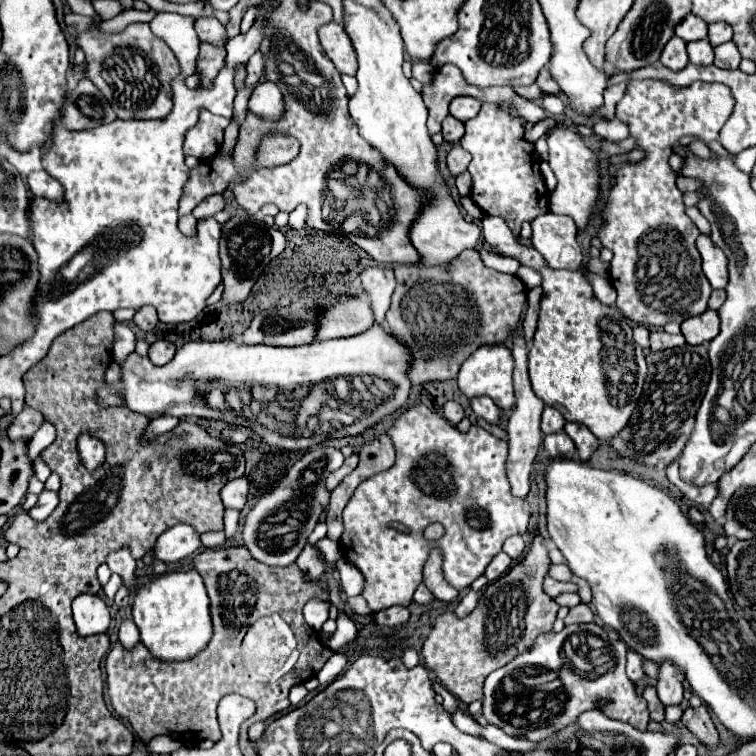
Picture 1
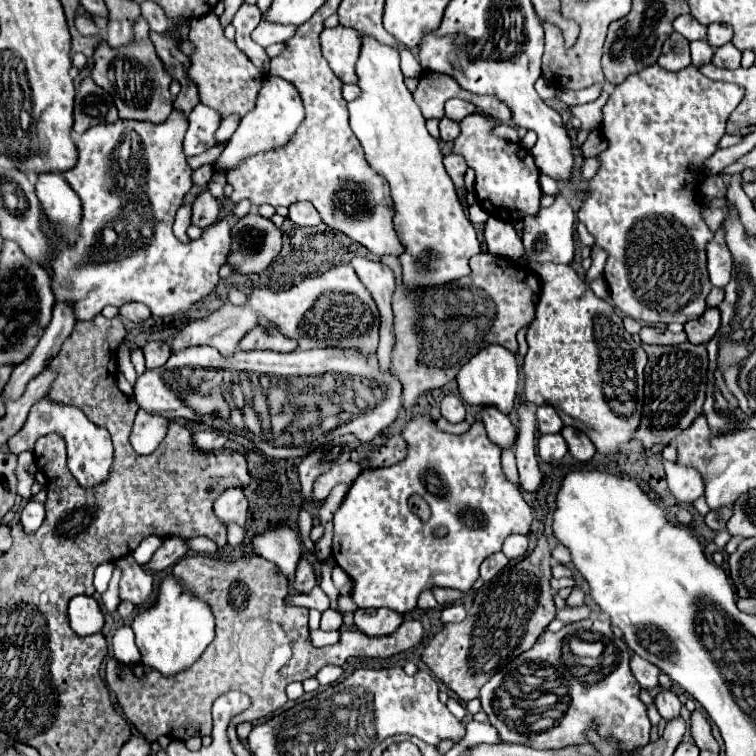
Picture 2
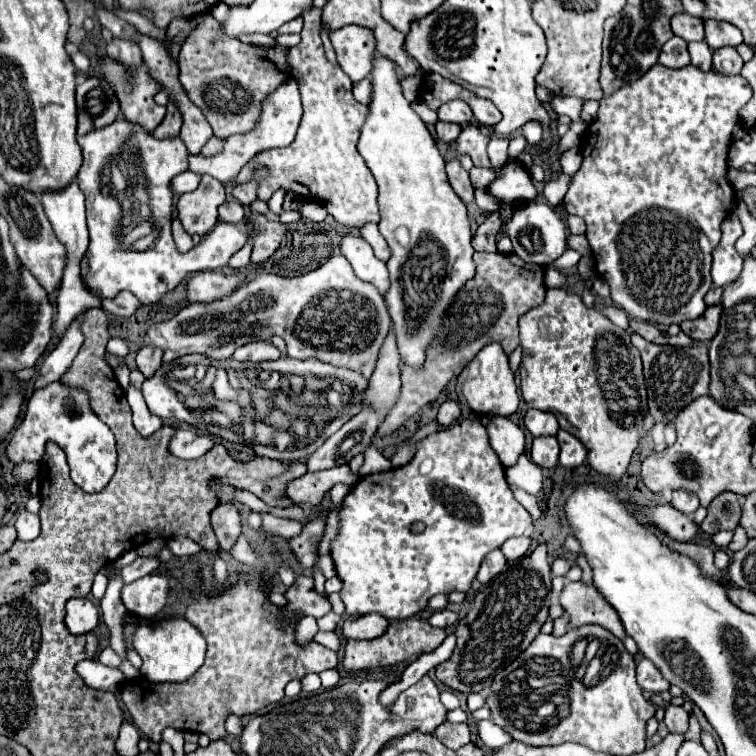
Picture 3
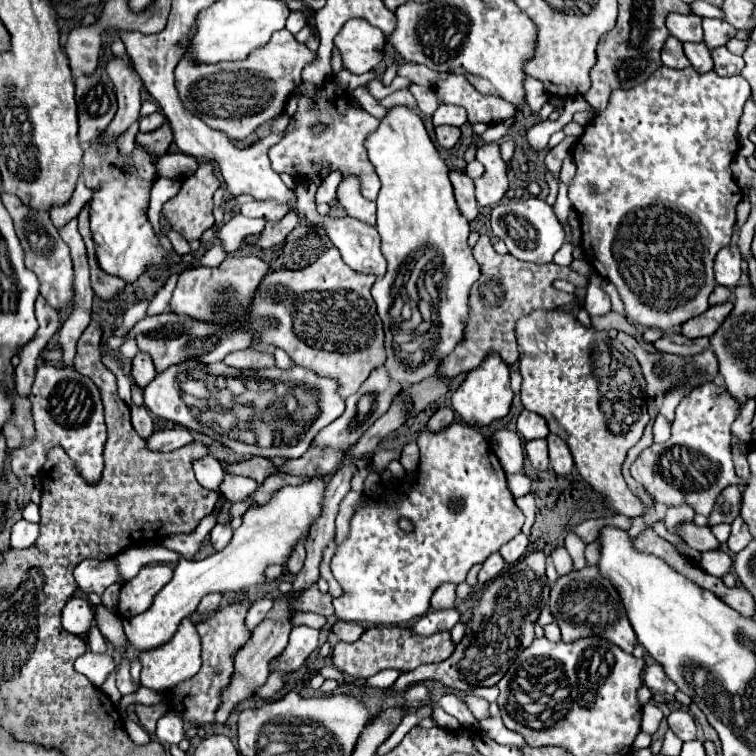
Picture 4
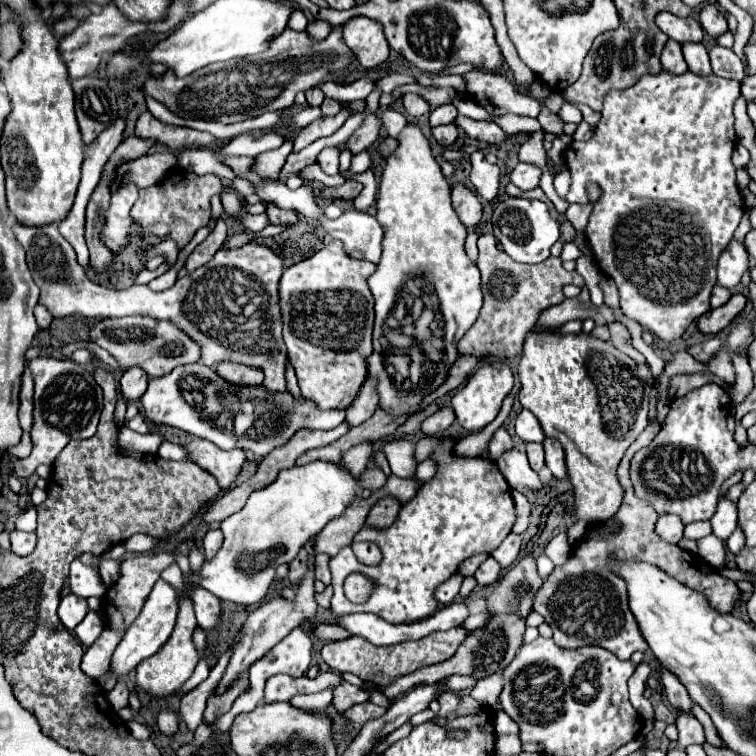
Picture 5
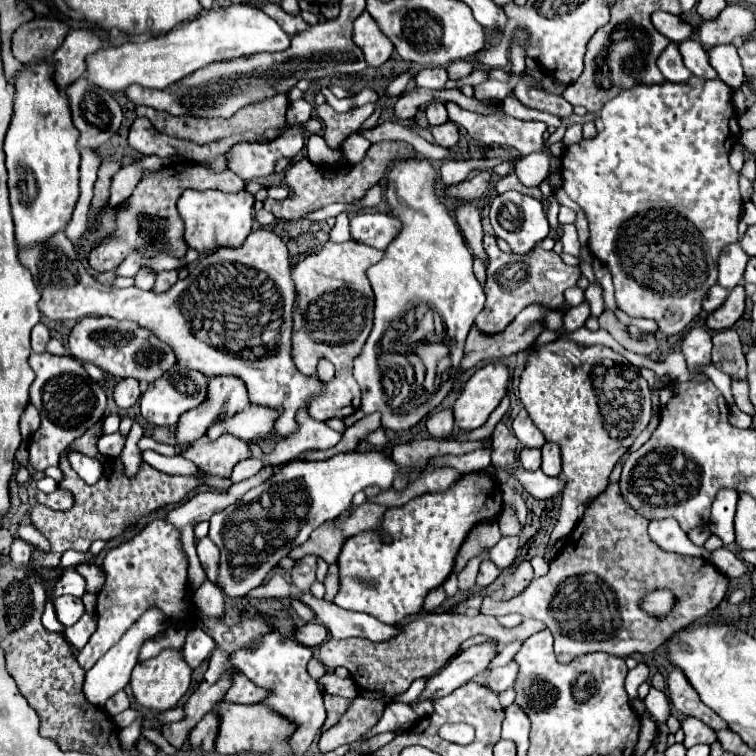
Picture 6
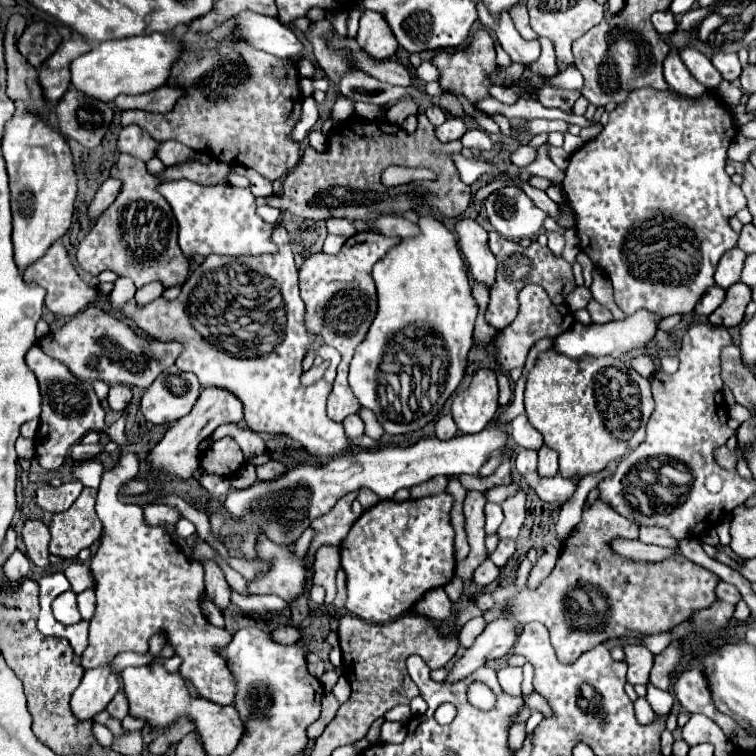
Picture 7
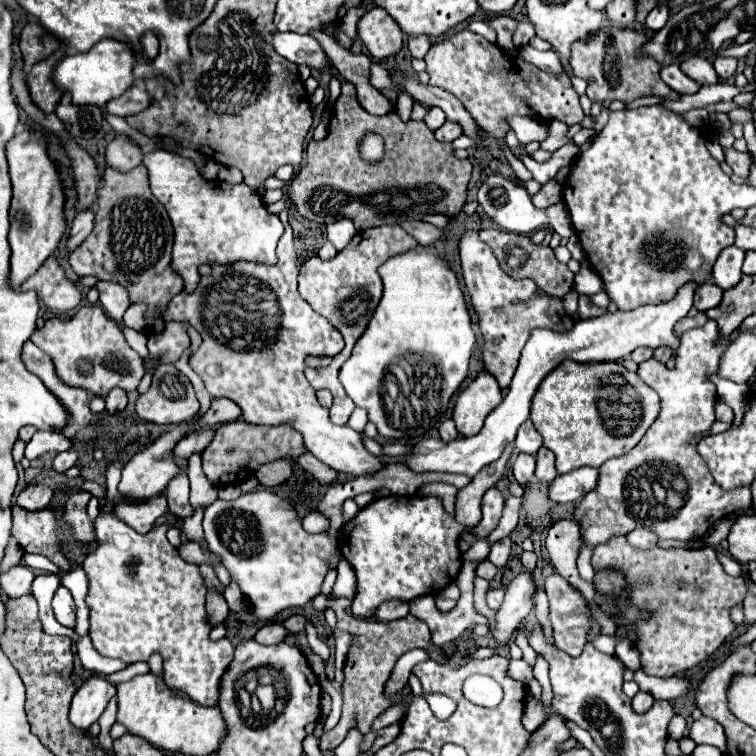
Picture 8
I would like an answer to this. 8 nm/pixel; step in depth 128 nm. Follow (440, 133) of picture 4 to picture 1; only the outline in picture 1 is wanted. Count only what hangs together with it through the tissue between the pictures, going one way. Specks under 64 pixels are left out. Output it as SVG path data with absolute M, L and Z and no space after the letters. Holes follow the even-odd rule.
M446 116L442 122L442 136L446 142L458 142L464 134L464 124L460 120L454 120L454 116Z

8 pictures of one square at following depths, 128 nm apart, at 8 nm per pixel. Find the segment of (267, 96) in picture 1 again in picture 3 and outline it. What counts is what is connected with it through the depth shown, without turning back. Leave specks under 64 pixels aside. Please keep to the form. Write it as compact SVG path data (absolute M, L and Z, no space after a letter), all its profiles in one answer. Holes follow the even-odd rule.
M288 80L286 84L282 84L282 88L274 90L274 96L270 96L270 100L264 104L262 120L258 122L258 128L254 128L246 134L230 136L224 144L224 150L214 158L204 158L200 154L188 156L188 172L196 172L196 174L206 172L220 182L232 182L238 176L238 172L242 170L242 166L248 164L260 150L288 146L296 136L296 128L300 124L300 118L302 118L302 104L300 104L298 84L296 84L296 80Z

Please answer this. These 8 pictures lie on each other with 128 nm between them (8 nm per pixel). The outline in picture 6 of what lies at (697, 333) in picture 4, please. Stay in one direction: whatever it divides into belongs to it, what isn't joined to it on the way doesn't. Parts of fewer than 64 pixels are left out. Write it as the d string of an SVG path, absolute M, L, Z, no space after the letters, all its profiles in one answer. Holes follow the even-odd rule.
M740 284L730 292L726 302L708 316L706 326L710 330L726 330L726 328L730 328L744 314L744 300L746 300L746 294L744 294L744 286Z

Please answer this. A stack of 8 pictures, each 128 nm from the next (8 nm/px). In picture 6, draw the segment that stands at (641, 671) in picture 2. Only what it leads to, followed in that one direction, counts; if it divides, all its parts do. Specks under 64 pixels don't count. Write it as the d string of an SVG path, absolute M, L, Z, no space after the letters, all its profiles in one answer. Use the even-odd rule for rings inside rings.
M678 668L672 670L668 676L668 698L676 710L680 710L686 716L700 718L712 730L728 730L728 724L718 714L714 714L714 710L710 710L710 708L706 708L706 704L702 704L698 692L692 688L686 674Z

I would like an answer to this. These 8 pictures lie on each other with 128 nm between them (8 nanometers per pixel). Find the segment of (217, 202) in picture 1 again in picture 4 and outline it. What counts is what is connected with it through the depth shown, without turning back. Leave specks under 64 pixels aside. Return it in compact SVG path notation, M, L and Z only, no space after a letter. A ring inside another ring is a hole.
M200 164L200 168L194 174L186 176L180 186L180 192L162 206L162 216L168 220L170 228L180 232L188 242L198 240L202 236L202 232L214 224L212 196L218 190L218 186L220 186L220 182L212 172L212 164Z

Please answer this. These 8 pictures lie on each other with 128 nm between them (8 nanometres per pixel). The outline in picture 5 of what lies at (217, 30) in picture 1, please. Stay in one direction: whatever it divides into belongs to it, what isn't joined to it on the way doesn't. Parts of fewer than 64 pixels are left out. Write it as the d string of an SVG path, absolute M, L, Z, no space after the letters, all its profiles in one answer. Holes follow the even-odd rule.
M334 26L324 40L316 40L308 32L286 28L282 36L276 36L270 42L270 50L266 50L262 56L210 64L182 80L174 80L170 72L162 76L150 74L142 84L142 92L144 96L164 104L176 116L234 124L270 110L292 106L300 90L310 90L322 84L322 80L326 80L330 74L346 70L354 58L354 52L342 38L342 26Z

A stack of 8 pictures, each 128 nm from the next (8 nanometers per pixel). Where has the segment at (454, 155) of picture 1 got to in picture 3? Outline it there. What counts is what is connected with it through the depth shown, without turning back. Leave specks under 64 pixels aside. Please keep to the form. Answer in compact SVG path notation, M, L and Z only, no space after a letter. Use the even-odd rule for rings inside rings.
M450 160L446 164L446 174L448 174L448 180L454 188L454 192L458 194L458 198L464 202L464 204L470 204L474 202L474 188L470 184L470 178L468 178L468 172L462 168L462 164L458 160Z

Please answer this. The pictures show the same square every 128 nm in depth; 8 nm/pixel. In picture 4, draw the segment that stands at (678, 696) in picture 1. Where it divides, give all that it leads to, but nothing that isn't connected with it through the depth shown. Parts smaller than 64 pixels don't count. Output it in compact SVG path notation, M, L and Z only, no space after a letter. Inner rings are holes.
M676 710L668 716L668 726L670 730L676 732L676 736L684 742L696 740L696 722L686 710Z

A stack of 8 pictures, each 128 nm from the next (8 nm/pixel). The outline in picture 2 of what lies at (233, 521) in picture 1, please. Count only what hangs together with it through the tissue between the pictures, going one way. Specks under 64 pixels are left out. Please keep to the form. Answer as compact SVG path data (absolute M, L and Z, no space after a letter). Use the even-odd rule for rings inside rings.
M228 526L228 544L232 548L238 548L244 542L244 528L238 526Z

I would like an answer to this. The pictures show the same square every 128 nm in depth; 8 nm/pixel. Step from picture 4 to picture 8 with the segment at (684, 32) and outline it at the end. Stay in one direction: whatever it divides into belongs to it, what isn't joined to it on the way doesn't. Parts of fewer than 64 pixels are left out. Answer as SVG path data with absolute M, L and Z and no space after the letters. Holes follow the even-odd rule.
M666 6L652 8L652 10L650 10L650 14L646 16L646 22L644 22L644 26L646 26L648 30L654 30L654 32L656 32L658 28L662 28L662 26L666 24L668 16L670 16L670 10L668 10Z

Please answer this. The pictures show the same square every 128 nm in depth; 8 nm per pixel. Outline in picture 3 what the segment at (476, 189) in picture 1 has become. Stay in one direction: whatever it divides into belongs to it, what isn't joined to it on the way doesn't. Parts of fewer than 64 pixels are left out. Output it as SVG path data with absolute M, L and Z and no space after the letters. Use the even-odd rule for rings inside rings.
M468 124L462 128L462 134L458 136L456 144L458 144L458 154L468 154L474 162L474 166L484 166L488 168L488 154L486 154L486 146L488 146L488 136L480 132L478 124ZM510 162L506 168L496 170L498 178L488 186L488 190L500 200L500 202L510 202L518 204L520 200L530 202L536 198L536 188L530 180L528 170L524 170L520 164Z

